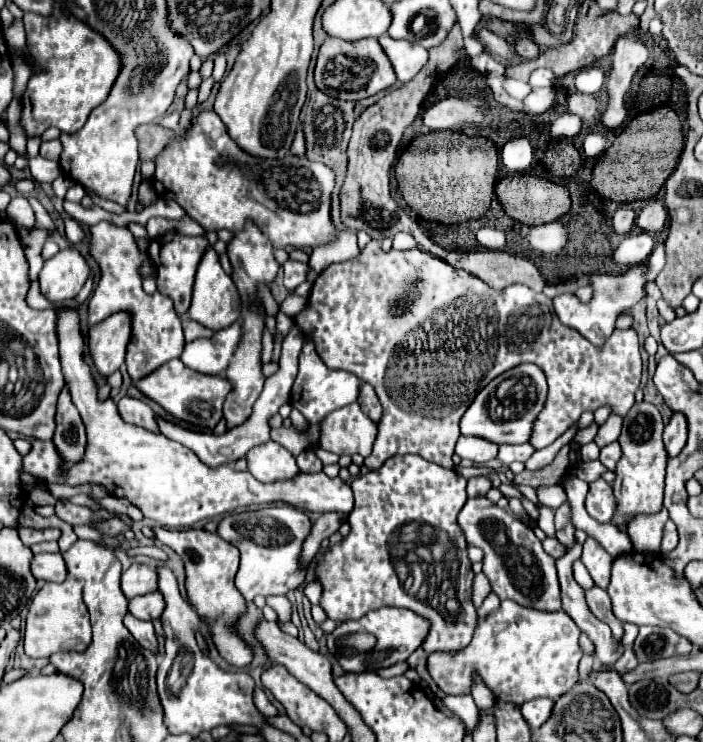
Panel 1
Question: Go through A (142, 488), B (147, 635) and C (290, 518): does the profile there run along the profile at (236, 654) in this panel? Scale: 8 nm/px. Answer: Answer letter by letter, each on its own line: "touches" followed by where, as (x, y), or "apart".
A: touches (174, 528)
B: apart
C: touches (238, 566)

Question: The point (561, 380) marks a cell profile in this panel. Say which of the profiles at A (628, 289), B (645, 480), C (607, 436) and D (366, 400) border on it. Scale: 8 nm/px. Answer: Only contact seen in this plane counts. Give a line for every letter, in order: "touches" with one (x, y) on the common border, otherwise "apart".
A: touches (578, 330)
B: touches (630, 408)
C: touches (617, 414)
D: touches (379, 402)

